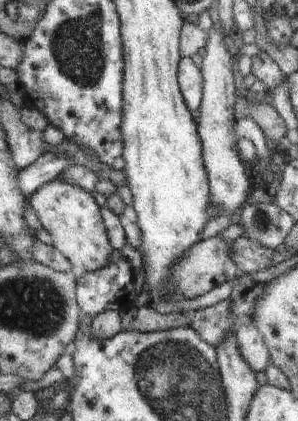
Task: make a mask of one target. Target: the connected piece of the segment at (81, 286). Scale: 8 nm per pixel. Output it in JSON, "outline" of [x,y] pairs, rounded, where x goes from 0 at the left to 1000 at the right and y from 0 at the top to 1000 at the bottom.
{"outline":[[[423,582],[406,596],[393,620],[369,622],[346,639],[289,648],[255,663],[252,701],[268,736],[295,751],[329,751],[339,741],[433,732],[456,705],[487,689],[490,658],[480,639],[473,603],[436,582]]]}

